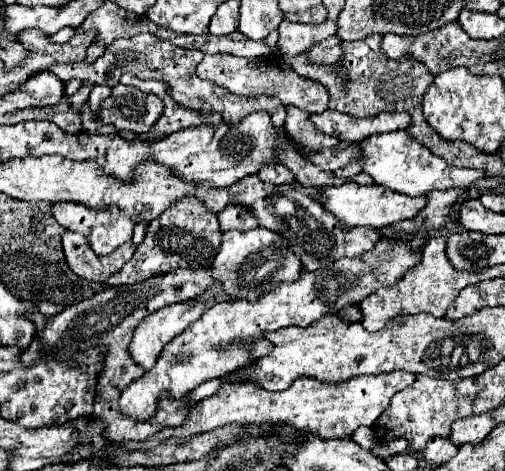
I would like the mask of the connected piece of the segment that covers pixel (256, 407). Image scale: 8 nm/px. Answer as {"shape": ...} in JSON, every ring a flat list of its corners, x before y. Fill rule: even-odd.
{"shape":[[389,372,389,374,377,374,377,376,357,376,355,380,347,380,347,384,319,384,319,380,295,380,295,384,283,392,269,392,263,390,251,382,243,382,243,384,223,384,213,396,201,400,189,414,189,418,185,420,183,426,179,428,165,428,163,432,155,434,151,440,145,442,121,442,119,446,125,446,127,450,135,450,135,448,155,448,157,444,169,440,169,438,189,438,193,434,201,434,201,432,211,432,223,424,257,424,257,422,271,422,271,424,279,424,279,426,293,426,301,432,307,434,317,434,319,438,345,438,351,436,359,426,373,426,375,420,389,408,389,402,393,398,395,392,411,386,415,382,415,374,411,372]]}

